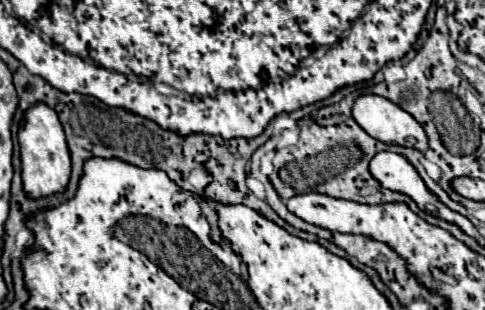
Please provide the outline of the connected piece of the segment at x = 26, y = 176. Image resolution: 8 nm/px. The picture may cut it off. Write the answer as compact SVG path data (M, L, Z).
M42 101L28 107L24 113L24 125L18 131L18 143L20 143L20 157L22 157L24 191L34 199L64 191L70 179L70 153L56 111Z

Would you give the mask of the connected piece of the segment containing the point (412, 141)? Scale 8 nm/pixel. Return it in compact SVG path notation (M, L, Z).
M360 95L354 101L352 115L356 123L372 137L384 143L396 143L414 147L420 151L428 149L428 137L424 127L402 107L380 95Z

